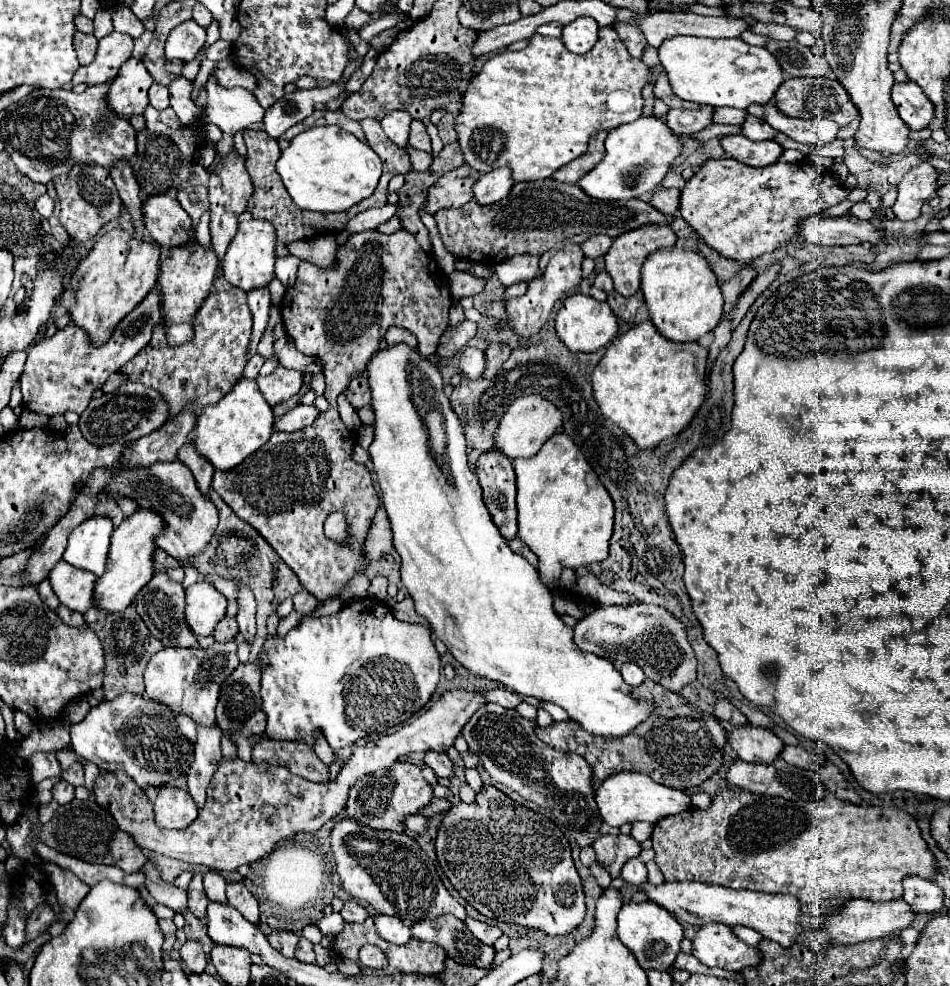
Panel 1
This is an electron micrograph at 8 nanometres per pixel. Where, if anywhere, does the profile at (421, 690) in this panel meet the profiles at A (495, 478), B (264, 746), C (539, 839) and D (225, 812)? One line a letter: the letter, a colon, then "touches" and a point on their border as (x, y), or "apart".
A: apart
B: touches (291, 739)
C: apart
D: touches (393, 727)

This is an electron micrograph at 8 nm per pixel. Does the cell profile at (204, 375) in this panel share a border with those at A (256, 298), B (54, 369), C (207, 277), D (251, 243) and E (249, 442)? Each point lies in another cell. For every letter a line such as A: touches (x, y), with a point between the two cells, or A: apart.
A: touches (252, 322)
B: touches (144, 346)
C: touches (193, 325)
D: touches (240, 288)
E: touches (222, 398)

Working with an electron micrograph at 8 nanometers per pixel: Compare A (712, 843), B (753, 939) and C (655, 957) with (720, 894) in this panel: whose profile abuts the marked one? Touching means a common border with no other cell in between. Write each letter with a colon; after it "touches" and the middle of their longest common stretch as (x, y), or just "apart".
A: touches (747, 888)
B: touches (751, 928)
C: touches (666, 909)

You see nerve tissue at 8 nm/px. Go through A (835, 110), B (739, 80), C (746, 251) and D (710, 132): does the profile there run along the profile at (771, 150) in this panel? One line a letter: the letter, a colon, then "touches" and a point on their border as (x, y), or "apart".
A: apart
B: apart
C: touches (748, 164)
D: touches (731, 134)

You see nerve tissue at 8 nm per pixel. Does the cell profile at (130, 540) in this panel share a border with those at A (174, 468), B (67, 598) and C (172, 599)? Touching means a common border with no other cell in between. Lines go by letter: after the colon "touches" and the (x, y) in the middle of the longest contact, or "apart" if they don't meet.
A: touches (162, 517)
B: touches (92, 591)
C: touches (145, 583)

